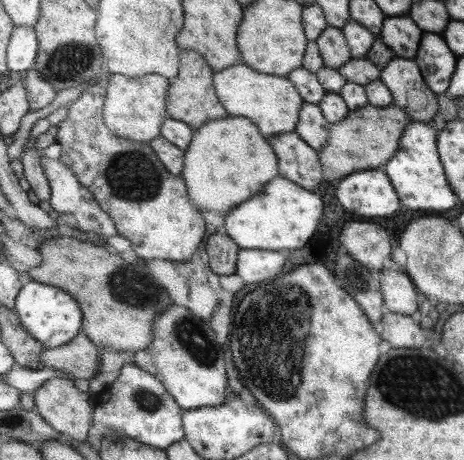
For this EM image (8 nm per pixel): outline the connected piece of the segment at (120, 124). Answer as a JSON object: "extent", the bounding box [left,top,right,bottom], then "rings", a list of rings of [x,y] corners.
{"extent":[102,75,170,143],"rings":[[[145,75],[141,77],[111,76],[109,84],[104,84],[106,96],[102,104],[102,121],[107,130],[119,138],[147,143],[161,135],[166,112],[166,92],[170,86],[166,77]]]}

